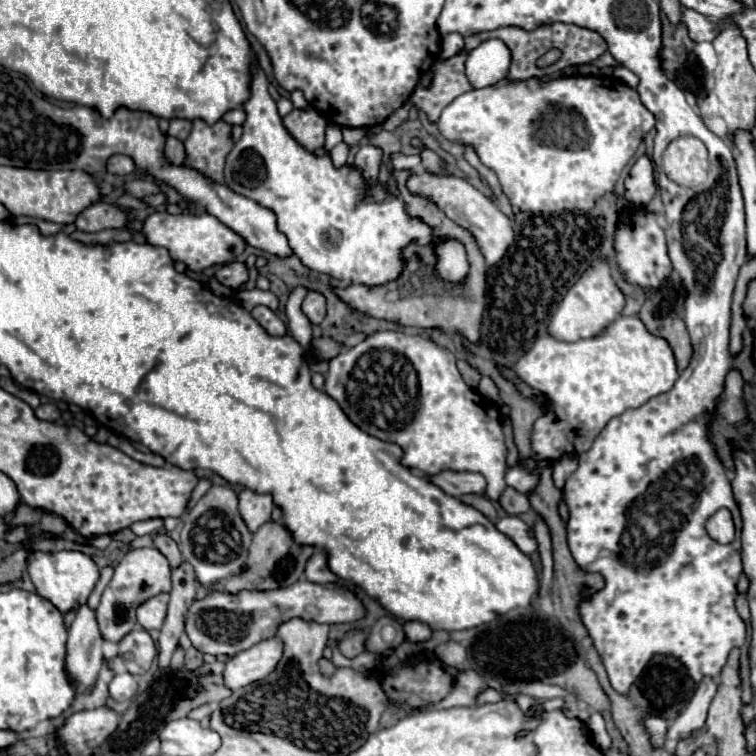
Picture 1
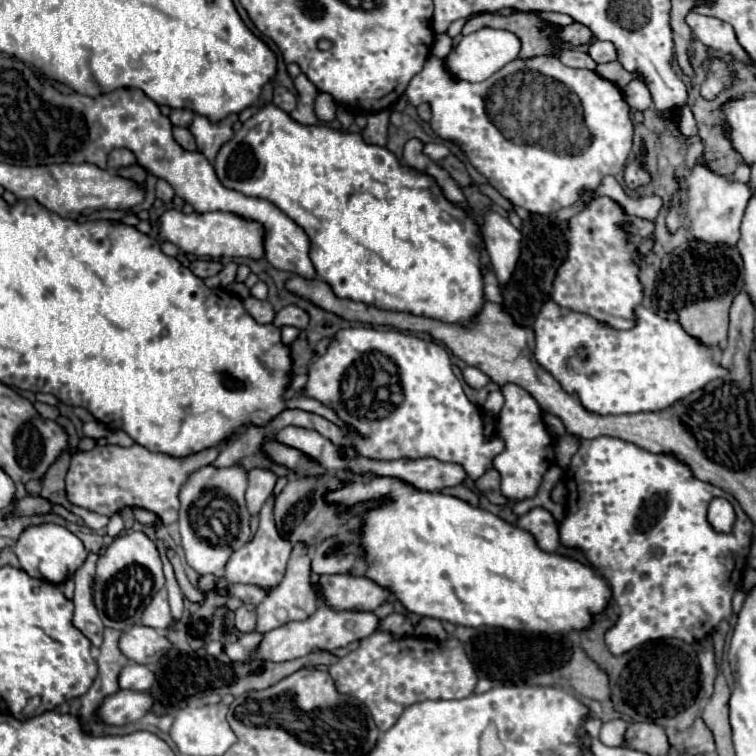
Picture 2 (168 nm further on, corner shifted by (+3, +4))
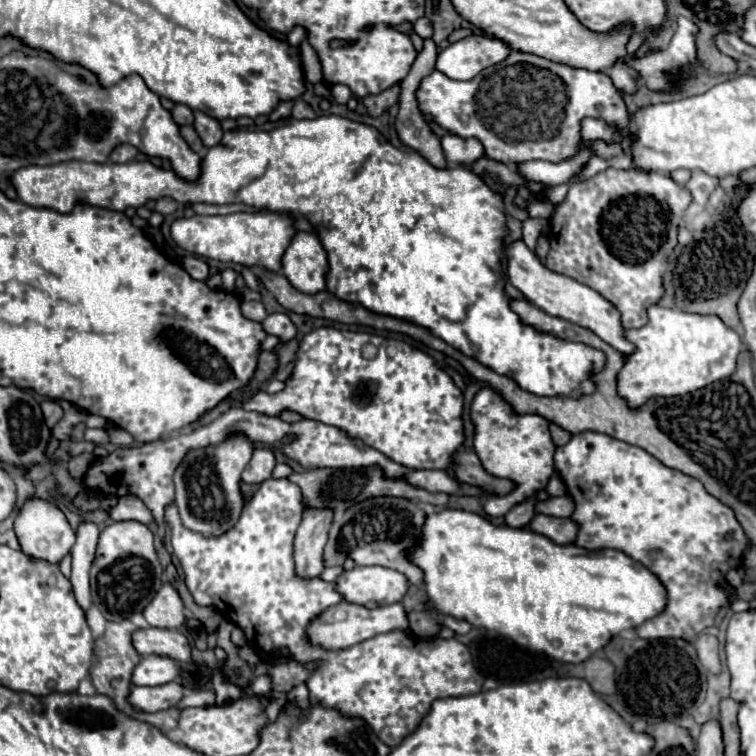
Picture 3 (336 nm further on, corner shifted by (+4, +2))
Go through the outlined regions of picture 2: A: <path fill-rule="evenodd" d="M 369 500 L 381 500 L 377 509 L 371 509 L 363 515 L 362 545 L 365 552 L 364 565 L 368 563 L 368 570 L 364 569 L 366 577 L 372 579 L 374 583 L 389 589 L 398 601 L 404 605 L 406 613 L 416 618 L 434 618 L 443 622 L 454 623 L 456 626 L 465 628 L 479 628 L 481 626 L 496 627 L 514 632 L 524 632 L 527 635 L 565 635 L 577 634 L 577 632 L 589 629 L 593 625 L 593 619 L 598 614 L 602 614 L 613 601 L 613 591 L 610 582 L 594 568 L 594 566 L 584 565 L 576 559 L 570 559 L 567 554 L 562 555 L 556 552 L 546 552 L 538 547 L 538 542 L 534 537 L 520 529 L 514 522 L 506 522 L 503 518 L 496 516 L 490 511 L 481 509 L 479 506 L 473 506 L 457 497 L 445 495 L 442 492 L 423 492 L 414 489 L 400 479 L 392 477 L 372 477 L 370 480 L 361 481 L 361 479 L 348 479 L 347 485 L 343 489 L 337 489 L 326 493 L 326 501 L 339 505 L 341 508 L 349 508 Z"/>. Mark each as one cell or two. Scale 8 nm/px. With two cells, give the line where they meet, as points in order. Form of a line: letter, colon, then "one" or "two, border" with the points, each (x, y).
A: one

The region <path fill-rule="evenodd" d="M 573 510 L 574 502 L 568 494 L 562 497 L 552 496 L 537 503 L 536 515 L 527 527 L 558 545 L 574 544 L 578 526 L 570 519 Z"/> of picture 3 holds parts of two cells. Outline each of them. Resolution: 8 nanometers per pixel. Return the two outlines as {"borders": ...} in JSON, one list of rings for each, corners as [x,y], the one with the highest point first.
{"borders":[[[[568,494],[562,497],[550,497],[546,501],[540,501],[536,505],[536,513],[544,515],[552,515],[552,517],[568,517],[572,515],[574,510],[573,499]]],[[[536,513],[527,527],[558,545],[574,544],[578,531],[578,526],[570,518],[552,517],[543,513]]]]}

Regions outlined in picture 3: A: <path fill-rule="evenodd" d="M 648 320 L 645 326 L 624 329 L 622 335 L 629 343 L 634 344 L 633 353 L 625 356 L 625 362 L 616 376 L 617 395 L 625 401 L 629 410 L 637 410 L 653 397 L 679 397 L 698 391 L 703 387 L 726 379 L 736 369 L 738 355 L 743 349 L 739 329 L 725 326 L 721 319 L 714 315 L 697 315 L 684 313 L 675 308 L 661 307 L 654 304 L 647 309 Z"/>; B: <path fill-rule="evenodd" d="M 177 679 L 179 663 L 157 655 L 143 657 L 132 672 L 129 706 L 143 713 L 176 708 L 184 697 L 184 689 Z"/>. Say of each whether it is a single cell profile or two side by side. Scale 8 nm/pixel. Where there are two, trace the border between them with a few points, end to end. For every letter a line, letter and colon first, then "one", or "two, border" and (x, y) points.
A: one
B: two, border (176, 680), (173, 679), (154, 686), (132, 686)

